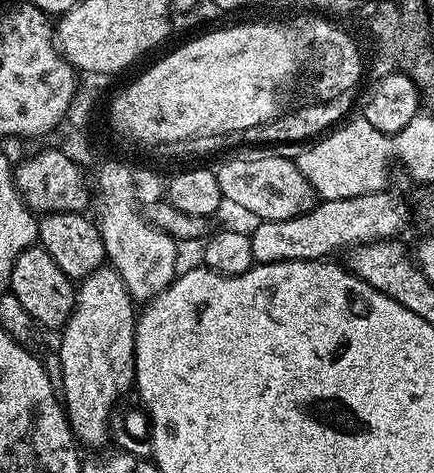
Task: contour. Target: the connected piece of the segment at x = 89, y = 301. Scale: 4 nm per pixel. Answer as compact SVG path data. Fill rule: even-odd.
M103 267L92 271L86 277L81 278L77 282L76 292L74 294L74 310L70 313L70 318L66 320L66 324L60 330L62 338L58 341L58 369L62 372L62 381L60 377L60 393L64 398L64 408L66 410L66 419L70 423L70 430L74 432L75 438L83 446L86 445L102 445L105 441L111 440L110 436L110 416L114 410L114 406L118 404L120 398L131 392L134 380L134 327L136 324L136 302L130 298L128 287L124 287L124 279L120 279L120 275L113 267Z

